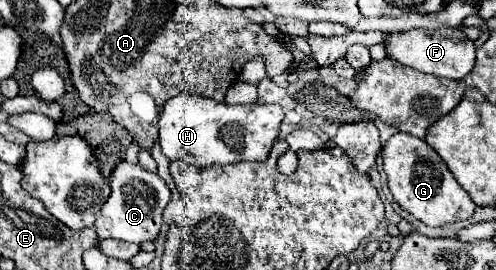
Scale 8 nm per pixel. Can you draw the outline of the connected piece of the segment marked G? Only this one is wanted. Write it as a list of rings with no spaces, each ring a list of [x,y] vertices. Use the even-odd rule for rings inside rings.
[[[395,133],[383,145],[381,155],[385,161],[387,185],[393,193],[393,199],[415,219],[423,221],[425,225],[439,227],[445,223],[469,219],[473,215],[475,203],[471,201],[469,193],[455,181],[449,167],[435,153],[435,149],[427,145],[427,141],[413,137],[409,133]]]

